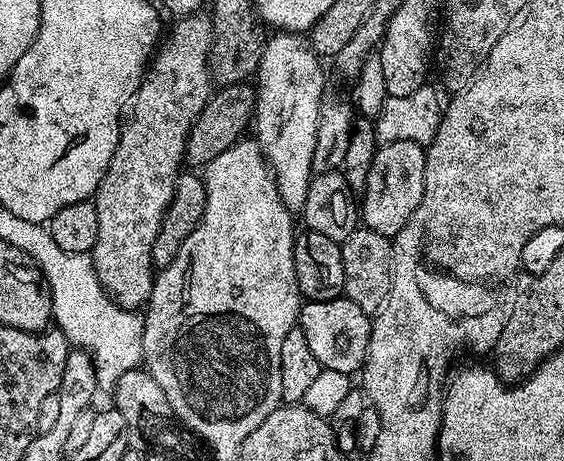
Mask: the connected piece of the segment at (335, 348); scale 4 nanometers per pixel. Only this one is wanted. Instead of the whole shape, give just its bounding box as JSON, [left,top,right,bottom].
[298,297,372,375]

